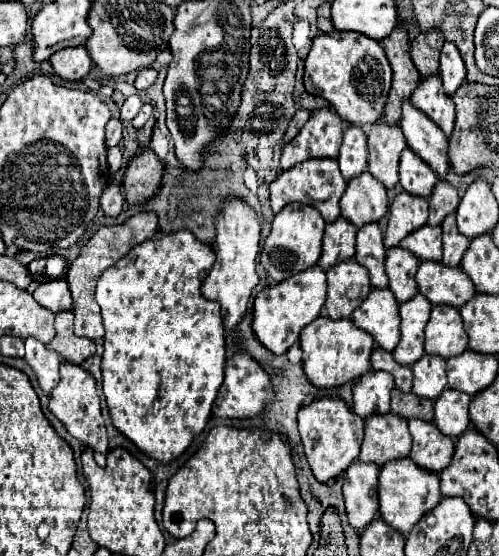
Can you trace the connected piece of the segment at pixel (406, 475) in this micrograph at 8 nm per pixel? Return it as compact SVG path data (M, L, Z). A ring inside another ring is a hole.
M410 458L392 460L380 468L378 498L380 498L380 518L388 526L396 528L396 532L408 534L412 530L412 526L440 502L442 494L440 494L438 474L426 472L426 470L414 466L414 462L410 462Z

